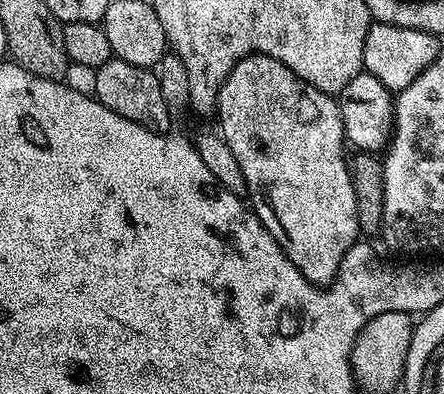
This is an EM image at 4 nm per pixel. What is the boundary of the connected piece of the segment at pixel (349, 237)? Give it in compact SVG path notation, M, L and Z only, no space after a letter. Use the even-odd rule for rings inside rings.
M252 53L227 75L217 96L215 117L221 120L220 136L225 138L231 155L235 155L243 170L249 188L247 201L261 220L261 226L280 243L287 259L295 263L312 285L332 285L347 251L359 240L353 176L349 173L347 153L345 157L347 142L340 104L330 94L299 79L279 59Z

